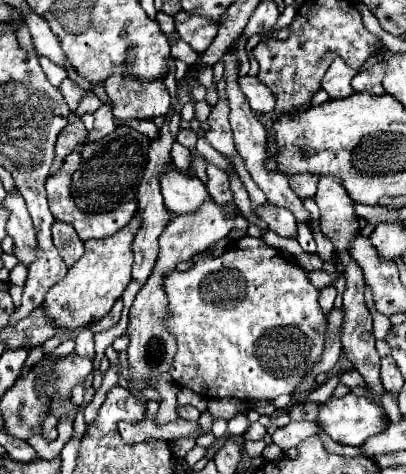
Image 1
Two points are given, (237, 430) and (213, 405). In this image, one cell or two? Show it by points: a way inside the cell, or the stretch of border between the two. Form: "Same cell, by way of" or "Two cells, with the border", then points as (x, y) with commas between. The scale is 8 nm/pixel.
Two cells, with the border (228, 421), (230, 421), (238, 412), (247, 411)

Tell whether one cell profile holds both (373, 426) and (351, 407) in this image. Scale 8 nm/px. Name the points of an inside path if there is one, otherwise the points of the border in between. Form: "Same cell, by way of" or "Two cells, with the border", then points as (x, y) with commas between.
Same cell, by way of (373, 423)

